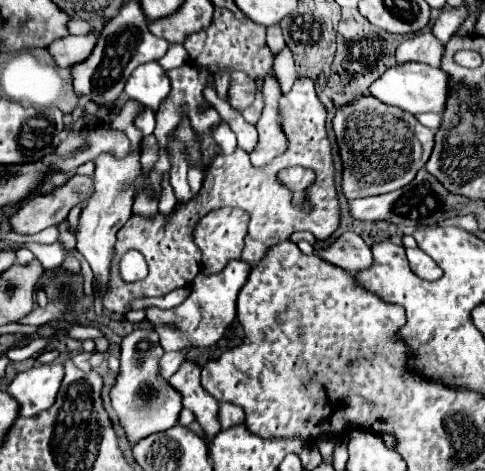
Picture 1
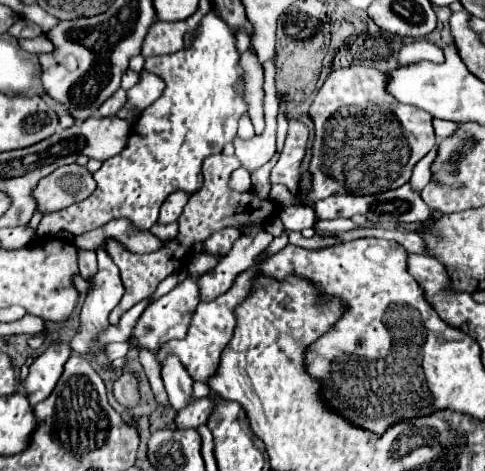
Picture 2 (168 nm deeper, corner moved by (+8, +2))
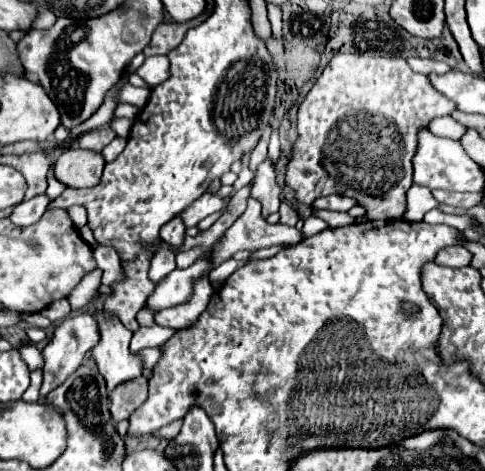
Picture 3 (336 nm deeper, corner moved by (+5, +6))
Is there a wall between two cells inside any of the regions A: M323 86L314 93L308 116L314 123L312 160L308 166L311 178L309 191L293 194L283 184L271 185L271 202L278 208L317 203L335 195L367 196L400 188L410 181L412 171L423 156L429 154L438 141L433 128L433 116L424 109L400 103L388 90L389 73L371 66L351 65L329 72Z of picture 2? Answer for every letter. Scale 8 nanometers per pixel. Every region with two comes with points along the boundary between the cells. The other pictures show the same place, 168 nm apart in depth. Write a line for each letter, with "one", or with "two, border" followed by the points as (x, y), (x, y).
A: one

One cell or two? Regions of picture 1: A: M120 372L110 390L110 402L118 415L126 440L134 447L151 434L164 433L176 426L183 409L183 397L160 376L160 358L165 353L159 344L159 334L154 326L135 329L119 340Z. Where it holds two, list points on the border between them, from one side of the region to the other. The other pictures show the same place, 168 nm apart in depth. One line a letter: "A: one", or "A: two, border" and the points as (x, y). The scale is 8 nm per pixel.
A: one

